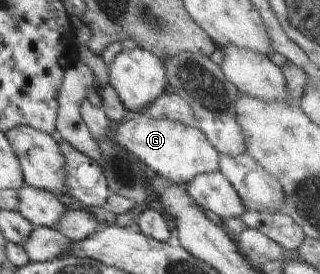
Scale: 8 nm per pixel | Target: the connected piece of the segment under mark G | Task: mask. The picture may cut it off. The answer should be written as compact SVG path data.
M139 113L135 119L112 124L108 135L115 144L149 166L150 171L166 177L178 186L189 183L198 175L217 172L220 169L220 153L197 127L171 120L156 120Z

